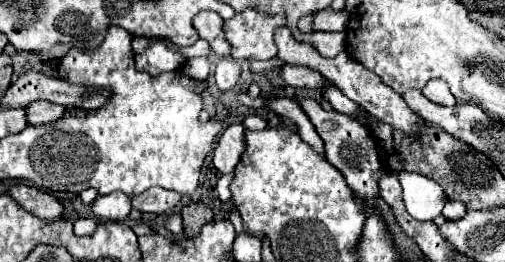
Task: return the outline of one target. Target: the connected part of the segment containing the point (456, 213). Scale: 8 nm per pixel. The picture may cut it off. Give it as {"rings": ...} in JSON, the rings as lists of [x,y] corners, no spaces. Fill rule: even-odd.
{"rings":[[[448,201],[448,203],[444,205],[442,215],[444,215],[446,219],[462,219],[462,217],[466,215],[466,205],[464,205],[464,203],[458,203],[458,201]]]}

